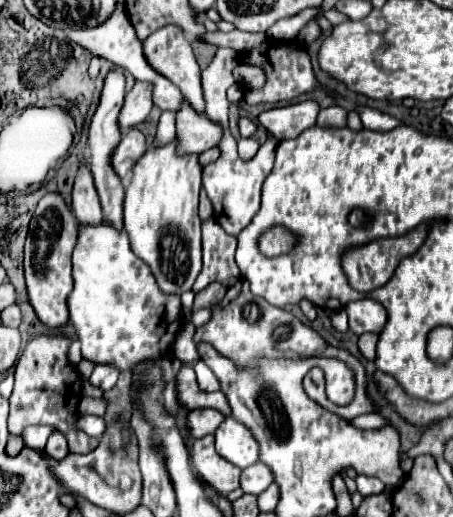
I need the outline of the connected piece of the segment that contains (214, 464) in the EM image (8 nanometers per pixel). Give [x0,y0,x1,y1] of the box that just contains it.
[192,436,240,496]

